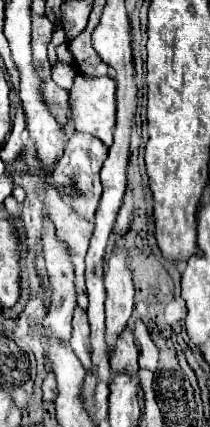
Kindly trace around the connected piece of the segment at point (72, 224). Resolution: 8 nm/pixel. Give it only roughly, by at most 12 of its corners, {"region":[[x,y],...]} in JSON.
{"region":[[42,185],[56,235],[72,251],[78,307],[88,309],[84,257],[92,223]]}

